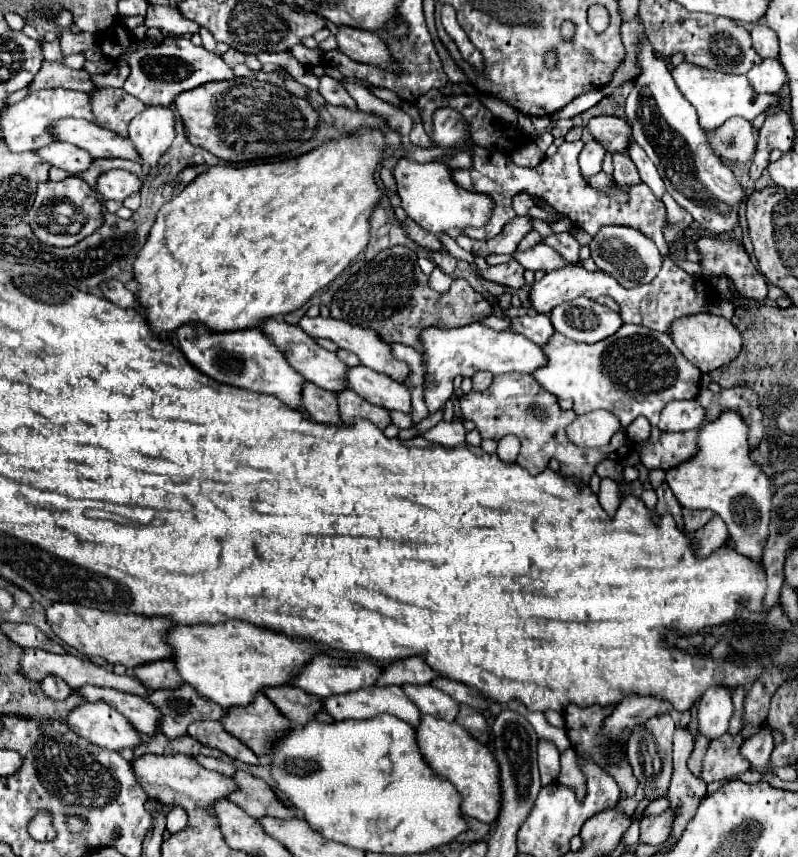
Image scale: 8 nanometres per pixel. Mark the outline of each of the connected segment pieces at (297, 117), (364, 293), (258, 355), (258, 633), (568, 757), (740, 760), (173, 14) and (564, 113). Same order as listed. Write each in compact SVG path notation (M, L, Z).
M253 78L207 82L205 86L181 92L173 104L183 120L187 140L227 162L291 152L313 134L317 124L317 112L305 98Z
M393 246L379 252L335 292L331 302L333 318L373 330L383 342L401 342L413 346L415 350L417 334L425 326L459 328L489 314L493 314L491 304L463 278L453 280L449 292L445 294L431 290L429 278L417 264L417 254L405 246Z
M183 324L173 334L179 340L179 348L183 350L185 358L189 358L189 362L209 378L245 390L273 394L289 408L301 410L301 386L305 378L297 374L293 368L289 368L287 360L281 356L275 344L271 344L269 338L263 336L259 328L247 328L235 332L211 332L203 324L197 326Z
M241 620L171 626L167 642L173 648L171 662L183 682L195 688L203 698L209 698L223 708L247 706L253 700L253 694L265 686L289 684L289 680L315 652L309 642L293 642L283 634L273 634L273 630L261 630Z
M567 750L565 754L561 754L561 772L559 772L559 778L557 782L559 784L565 784L569 788L575 788L577 790L577 799L583 800L586 794L586 788L583 786L583 778L581 778L581 772L577 770L577 762L573 762L575 758L575 750Z
M725 734L709 744L703 758L703 780L707 784L719 778L733 778L751 768L751 764L739 754L741 744L743 738L731 734Z
M149 6L145 16L145 26L159 28L163 34L171 36L183 36L183 34L195 34L199 30L197 22L187 20L179 10L167 8L167 6Z
M593 90L593 92L585 92L585 94L581 94L581 96L577 96L577 100L573 100L573 102L569 102L565 108L561 108L557 114L553 112L553 118L573 118L573 116L577 116L577 114L581 114L581 112L585 112L587 108L591 108L591 106L595 106L599 100L603 98L603 94L601 94L601 90Z

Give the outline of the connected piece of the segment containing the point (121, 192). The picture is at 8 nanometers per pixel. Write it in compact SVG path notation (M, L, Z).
M107 170L97 178L97 192L103 200L123 202L129 194L141 190L141 180L127 170Z

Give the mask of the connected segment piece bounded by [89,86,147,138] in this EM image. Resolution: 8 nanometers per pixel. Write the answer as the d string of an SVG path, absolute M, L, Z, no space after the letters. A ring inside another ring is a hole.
M95 88L89 94L91 112L95 116L95 124L113 130L115 134L127 138L129 122L145 110L147 104L125 94L121 88Z

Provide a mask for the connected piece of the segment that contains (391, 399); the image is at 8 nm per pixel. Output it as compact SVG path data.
M355 366L347 368L345 384L349 390L357 392L361 398L365 398L371 404L383 406L387 410L403 410L409 414L411 410L411 394L409 390L395 382L393 378L375 372L367 366Z

